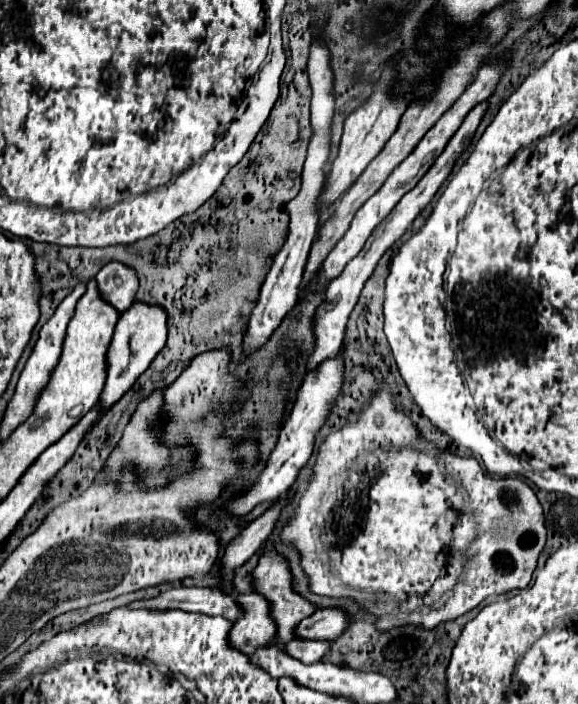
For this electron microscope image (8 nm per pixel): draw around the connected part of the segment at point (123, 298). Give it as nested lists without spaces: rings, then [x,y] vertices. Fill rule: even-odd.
[[[107,262],[95,276],[101,296],[113,304],[119,312],[127,310],[137,294],[139,278],[135,268],[123,264],[123,262]]]

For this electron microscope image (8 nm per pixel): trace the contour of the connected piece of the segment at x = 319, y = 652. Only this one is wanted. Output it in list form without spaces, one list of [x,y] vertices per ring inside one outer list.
[[[295,638],[291,642],[287,642],[287,654],[311,664],[323,658],[323,654],[327,654],[327,646],[331,646],[331,640],[323,640],[323,642],[311,642],[309,638]]]

